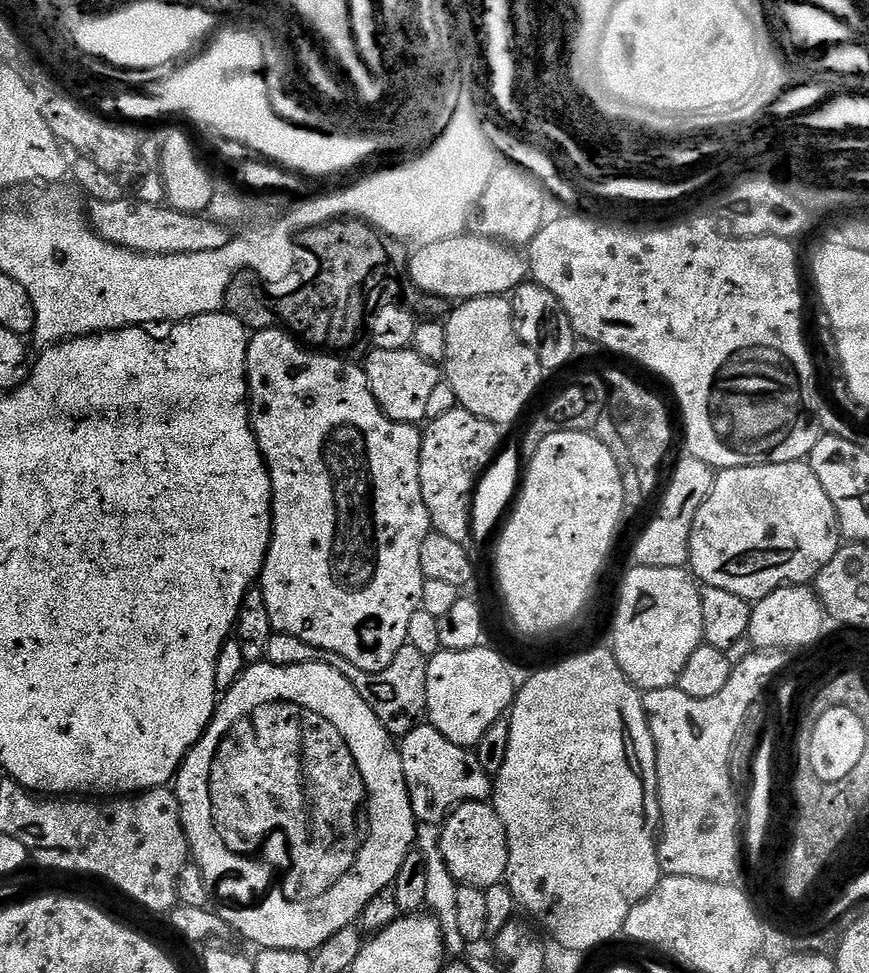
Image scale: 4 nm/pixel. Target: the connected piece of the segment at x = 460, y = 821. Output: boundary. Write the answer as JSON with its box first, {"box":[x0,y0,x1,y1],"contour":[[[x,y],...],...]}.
{"box":[441,803,508,888],"contour":[[[491,803],[464,804],[453,810],[441,829],[442,858],[458,885],[466,888],[493,888],[508,874],[506,826]]]}

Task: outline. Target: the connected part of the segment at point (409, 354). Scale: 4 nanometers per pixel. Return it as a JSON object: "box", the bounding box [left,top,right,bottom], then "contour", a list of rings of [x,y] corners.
{"box":[363,348,442,425],"contour":[[[372,348],[369,353],[368,364],[363,365],[363,370],[368,375],[368,385],[378,406],[391,420],[419,425],[424,420],[426,405],[432,398],[434,386],[442,382],[441,369],[426,358],[422,358],[417,352],[413,352],[411,348],[402,350]]]}

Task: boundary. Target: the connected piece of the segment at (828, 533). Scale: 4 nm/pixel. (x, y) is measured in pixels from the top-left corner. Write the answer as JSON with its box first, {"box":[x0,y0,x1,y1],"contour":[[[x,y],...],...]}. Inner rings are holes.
{"box":[688,460,841,602],"contour":[[[795,460],[717,471],[710,494],[694,518],[688,564],[701,585],[718,586],[718,590],[730,590],[730,594],[738,594],[738,598],[755,602],[779,588],[804,586],[815,581],[841,547],[834,502],[826,498],[826,490],[822,490],[822,482],[818,482],[812,467],[803,460]]]}

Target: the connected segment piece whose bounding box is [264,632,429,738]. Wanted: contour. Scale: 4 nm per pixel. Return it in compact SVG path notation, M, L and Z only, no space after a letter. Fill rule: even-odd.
M276 632L270 638L270 646L266 646L264 660L274 666L286 666L287 668L303 664L325 664L338 670L338 674L342 674L342 678L346 678L346 682L350 682L350 686L354 686L354 690L358 690L358 694L366 702L366 706L370 706L370 710L374 710L378 722L382 722L384 729L393 738L405 736L411 728L415 728L425 719L428 707L426 674L428 673L429 657L422 655L419 650L414 650L414 646L409 644L404 644L402 650L398 650L398 658L394 658L394 662L390 662L390 666L386 666L386 670L363 672L358 670L358 666L354 666L354 662L346 662L346 658L342 658L342 654L330 654L330 650L315 648L285 632Z

